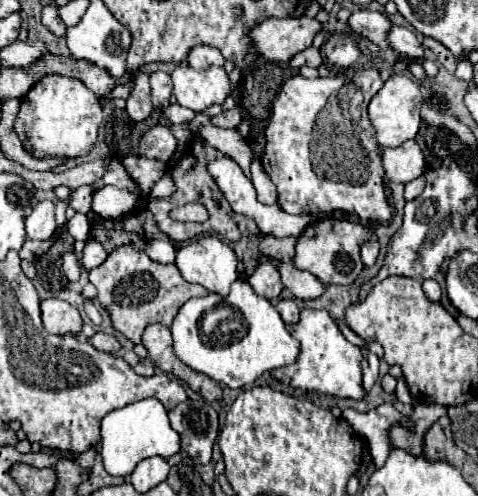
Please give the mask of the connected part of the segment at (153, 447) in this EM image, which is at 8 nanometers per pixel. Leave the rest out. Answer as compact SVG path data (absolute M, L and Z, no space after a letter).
M157 398L139 400L115 412L109 412L101 422L101 456L105 470L111 476L129 476L135 466L151 456L169 458L179 452L179 434L169 426L167 410Z

